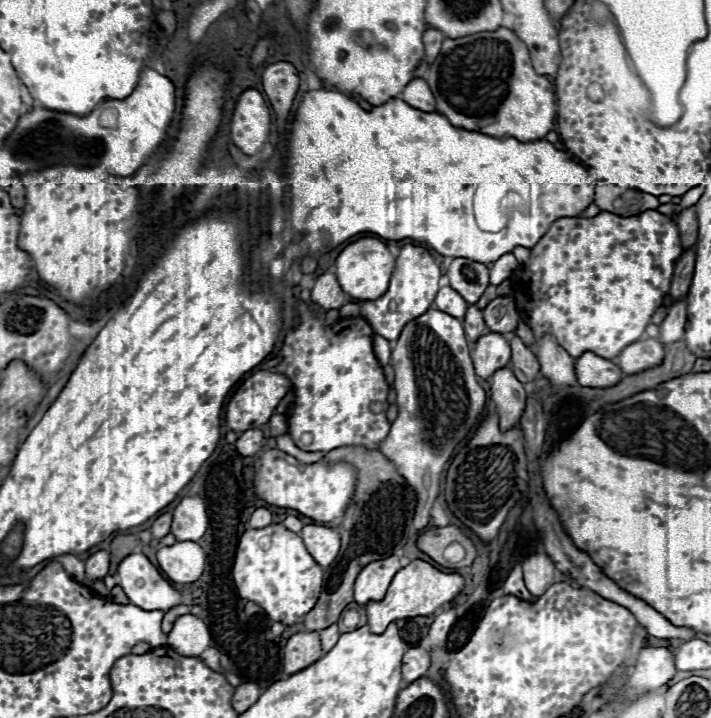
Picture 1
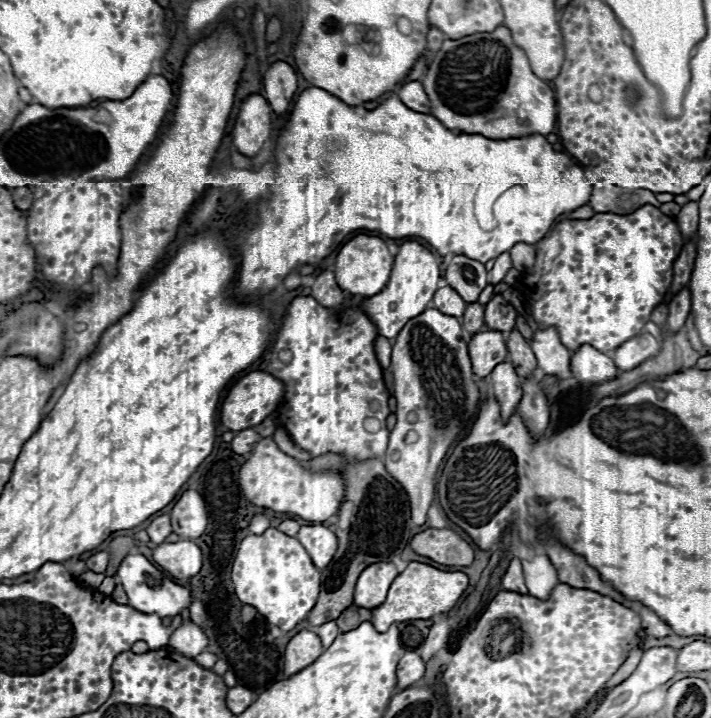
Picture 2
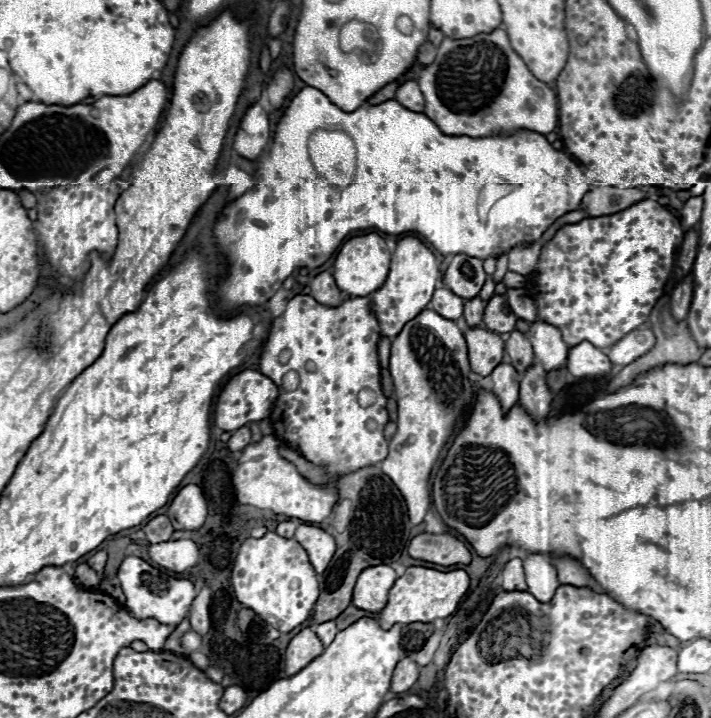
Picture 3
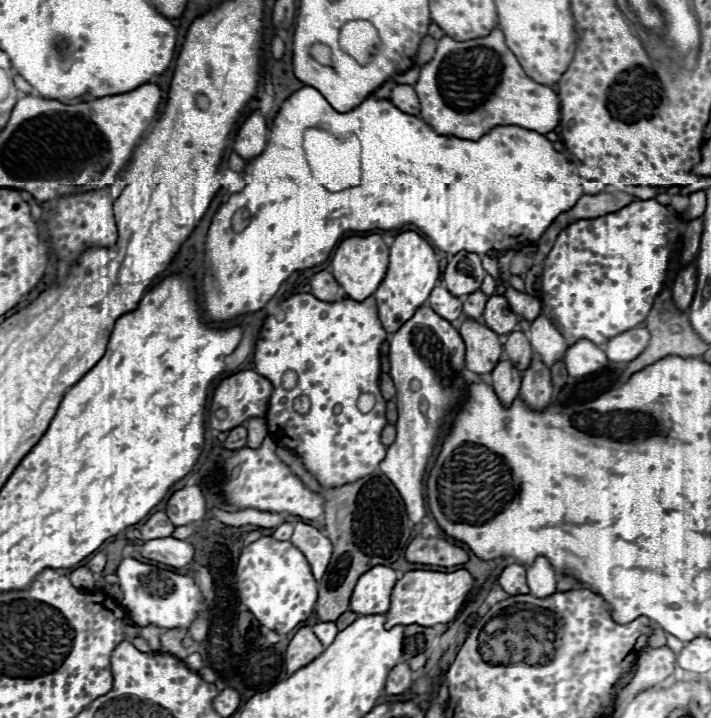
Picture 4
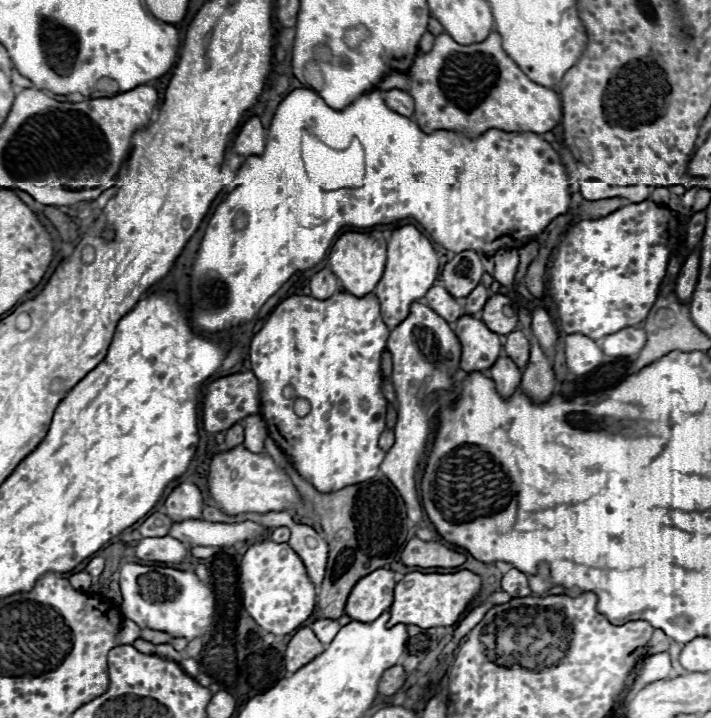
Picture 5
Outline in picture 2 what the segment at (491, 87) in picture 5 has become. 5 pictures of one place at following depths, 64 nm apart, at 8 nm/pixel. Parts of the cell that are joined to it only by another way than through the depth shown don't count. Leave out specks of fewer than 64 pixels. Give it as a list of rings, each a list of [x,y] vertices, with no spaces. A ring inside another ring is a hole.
[[[504,26],[494,32],[480,32],[460,40],[444,40],[442,48],[436,52],[432,64],[422,78],[424,92],[430,100],[430,114],[438,118],[448,130],[458,130],[464,134],[480,134],[494,140],[520,138],[530,134],[550,134],[556,124],[556,98],[548,82],[534,76],[530,70],[526,54],[514,46],[510,30]]]

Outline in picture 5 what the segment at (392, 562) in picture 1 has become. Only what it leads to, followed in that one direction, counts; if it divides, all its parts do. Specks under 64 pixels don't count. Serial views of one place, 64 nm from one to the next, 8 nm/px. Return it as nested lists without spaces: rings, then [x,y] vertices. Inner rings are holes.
[[[378,568],[360,578],[344,606],[344,614],[358,622],[374,622],[394,600],[394,572]]]

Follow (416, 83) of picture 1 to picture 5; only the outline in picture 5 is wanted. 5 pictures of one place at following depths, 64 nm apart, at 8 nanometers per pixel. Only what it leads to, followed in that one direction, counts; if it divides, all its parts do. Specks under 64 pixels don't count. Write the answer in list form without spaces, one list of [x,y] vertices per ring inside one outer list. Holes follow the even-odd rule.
[[[404,90],[384,92],[384,102],[392,112],[398,112],[400,116],[412,116],[414,114],[414,100]]]

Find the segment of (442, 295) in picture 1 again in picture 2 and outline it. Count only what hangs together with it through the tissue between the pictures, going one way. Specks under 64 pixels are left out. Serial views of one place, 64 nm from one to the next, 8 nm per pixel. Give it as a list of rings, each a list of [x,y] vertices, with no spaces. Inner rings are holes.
[[[444,286],[444,288],[436,290],[436,294],[432,298],[432,308],[440,310],[446,316],[460,318],[466,310],[466,302],[462,298],[458,298],[458,294],[454,294],[454,290],[450,290],[450,286]]]

